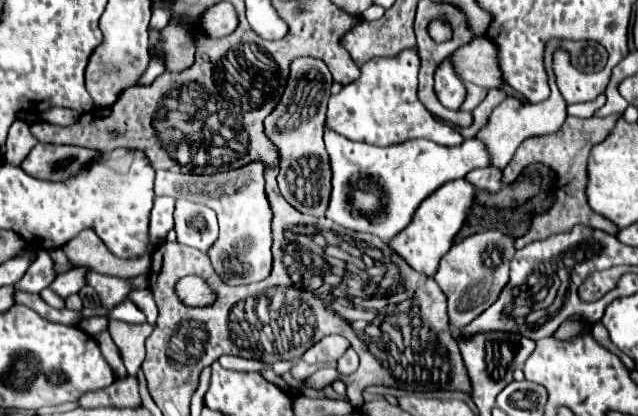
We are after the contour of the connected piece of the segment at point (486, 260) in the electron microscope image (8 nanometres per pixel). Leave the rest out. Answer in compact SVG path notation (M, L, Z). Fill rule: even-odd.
M484 231L466 237L456 243L440 261L440 269L434 275L438 287L444 291L448 299L448 315L452 327L460 329L476 319L486 307L490 307L504 285L508 283L508 261L514 255L514 237L502 235L500 231ZM484 283L484 297L482 297Z

